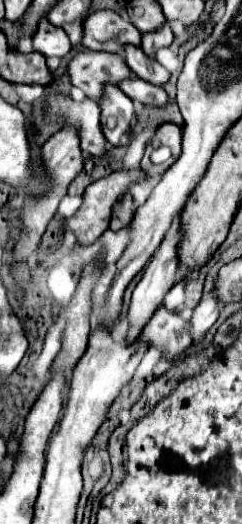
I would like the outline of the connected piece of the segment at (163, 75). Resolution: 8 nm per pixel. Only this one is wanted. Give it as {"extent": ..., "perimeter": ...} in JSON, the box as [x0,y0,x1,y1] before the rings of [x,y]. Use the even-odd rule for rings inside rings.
{"extent":[125,48,171,86],"perimeter":[[[129,48],[129,52],[125,52],[125,62],[141,80],[145,80],[149,84],[163,86],[169,82],[171,74],[157,60],[149,60],[141,52],[141,48]]]}

